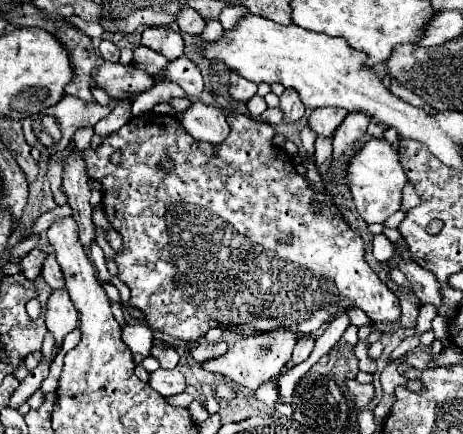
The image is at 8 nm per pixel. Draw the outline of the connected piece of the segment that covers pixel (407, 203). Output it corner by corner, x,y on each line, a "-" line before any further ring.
407,182
403,190
402,202
400,210
408,212
411,208
417,206
421,202
414,187

